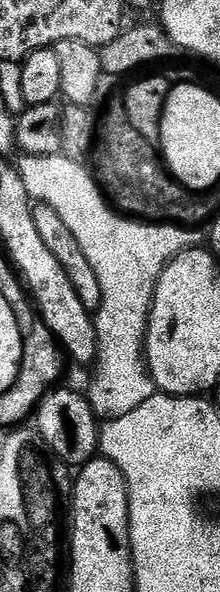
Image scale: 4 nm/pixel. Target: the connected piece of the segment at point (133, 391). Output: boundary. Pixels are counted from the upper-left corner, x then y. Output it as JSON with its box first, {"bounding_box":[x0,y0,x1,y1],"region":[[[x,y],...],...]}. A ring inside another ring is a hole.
{"bounding_box":[16,154,204,422],"region":[[[61,154],[56,156],[27,156],[21,157],[22,161],[17,161],[16,167],[20,178],[24,182],[24,190],[29,194],[31,201],[38,204],[47,204],[52,210],[60,216],[64,226],[68,226],[68,230],[72,230],[72,234],[76,238],[76,242],[80,242],[80,250],[84,250],[84,258],[88,258],[88,262],[92,266],[92,270],[96,270],[96,282],[100,282],[100,306],[94,316],[94,329],[98,335],[98,358],[92,365],[94,371],[94,381],[90,384],[90,392],[88,391],[88,399],[94,415],[98,417],[99,421],[105,422],[107,420],[115,420],[116,418],[124,418],[124,414],[129,414],[132,410],[136,410],[136,406],[140,406],[140,402],[148,402],[148,398],[155,395],[156,389],[154,387],[154,380],[151,379],[150,373],[144,361],[144,345],[146,343],[146,326],[150,323],[150,303],[154,300],[154,291],[158,285],[158,279],[162,277],[162,271],[166,269],[167,264],[170,263],[174,257],[181,252],[186,251],[187,248],[196,248],[203,243],[204,236],[198,230],[191,230],[186,226],[179,226],[173,222],[143,222],[138,218],[127,218],[125,215],[119,214],[108,203],[97,179],[88,171],[85,163],[70,160],[68,157]]]}

